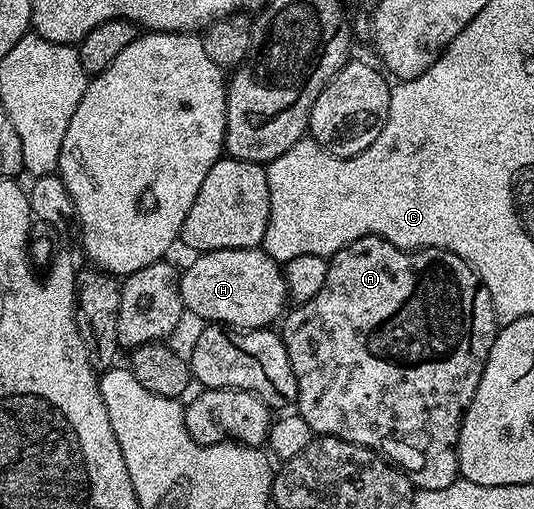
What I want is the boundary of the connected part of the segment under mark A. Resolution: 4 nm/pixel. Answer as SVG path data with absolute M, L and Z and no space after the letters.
M368 235L347 244L331 256L327 269L327 281L323 281L323 289L319 289L319 293L315 293L311 301L294 306L284 316L284 323L283 338L287 357L291 361L291 369L297 378L295 407L303 417L303 421L307 421L310 432L318 436L330 435L343 441L351 441L355 445L363 445L377 452L378 455L389 460L394 467L399 467L406 472L414 488L423 491L447 489L447 485L451 485L459 478L457 438L461 432L461 418L465 416L465 411L471 405L471 397L475 397L479 377L483 377L483 369L487 365L491 345L499 330L499 320L491 305L491 293L487 293L481 278L469 266L468 261L438 247L427 247L420 251L404 251L391 245L391 241L379 235Z

